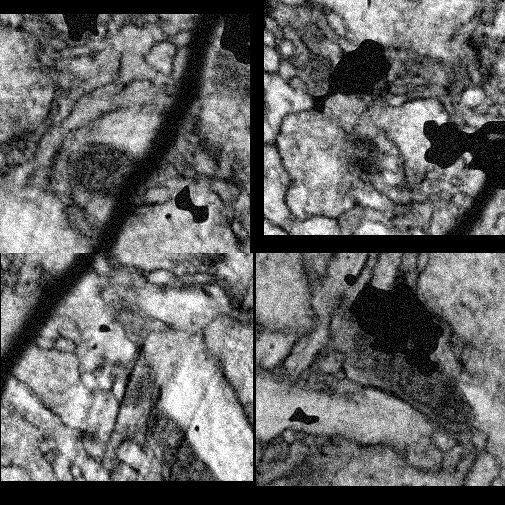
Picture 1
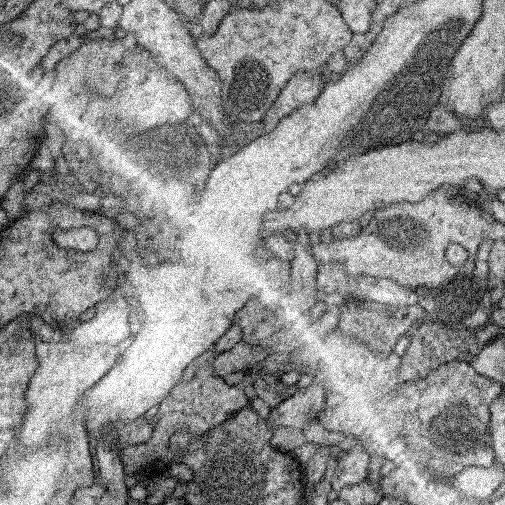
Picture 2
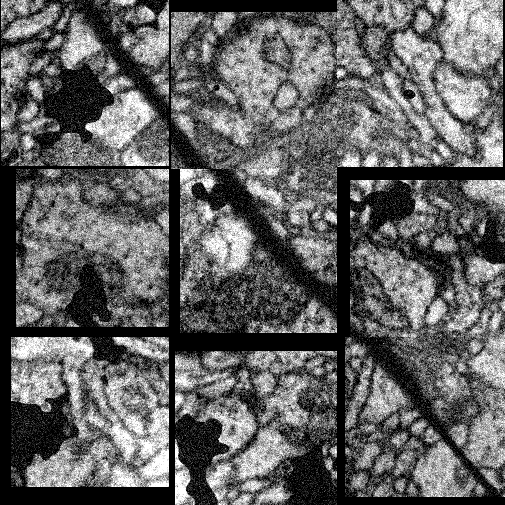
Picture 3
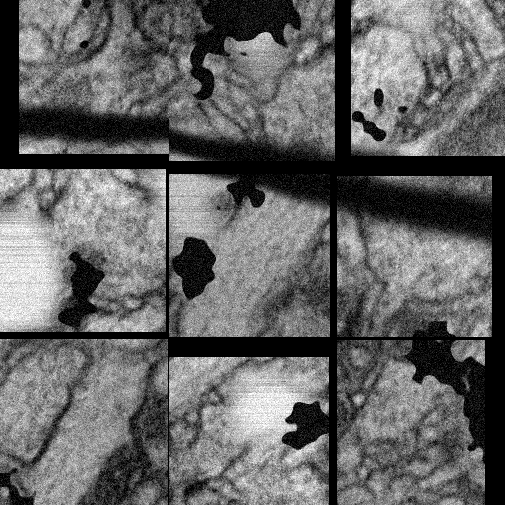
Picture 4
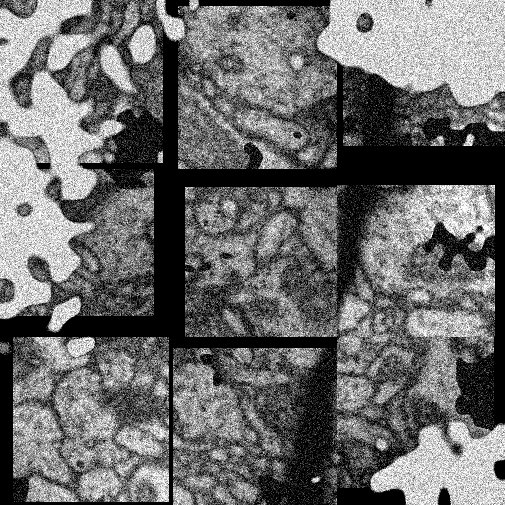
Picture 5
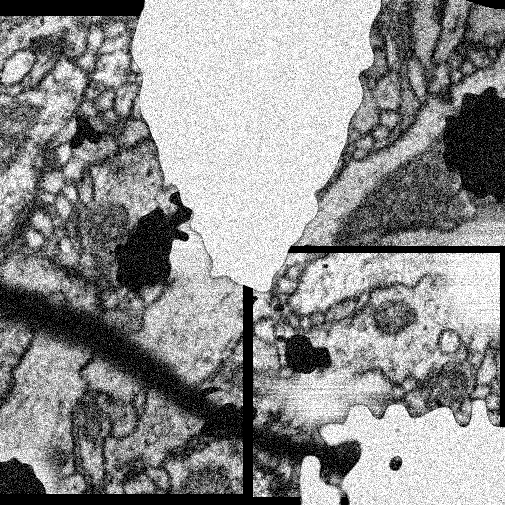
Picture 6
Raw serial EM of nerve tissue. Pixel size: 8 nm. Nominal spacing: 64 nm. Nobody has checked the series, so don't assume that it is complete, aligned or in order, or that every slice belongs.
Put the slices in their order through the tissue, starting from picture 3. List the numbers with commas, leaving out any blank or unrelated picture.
3, 5, 1, 4, 6, 2

